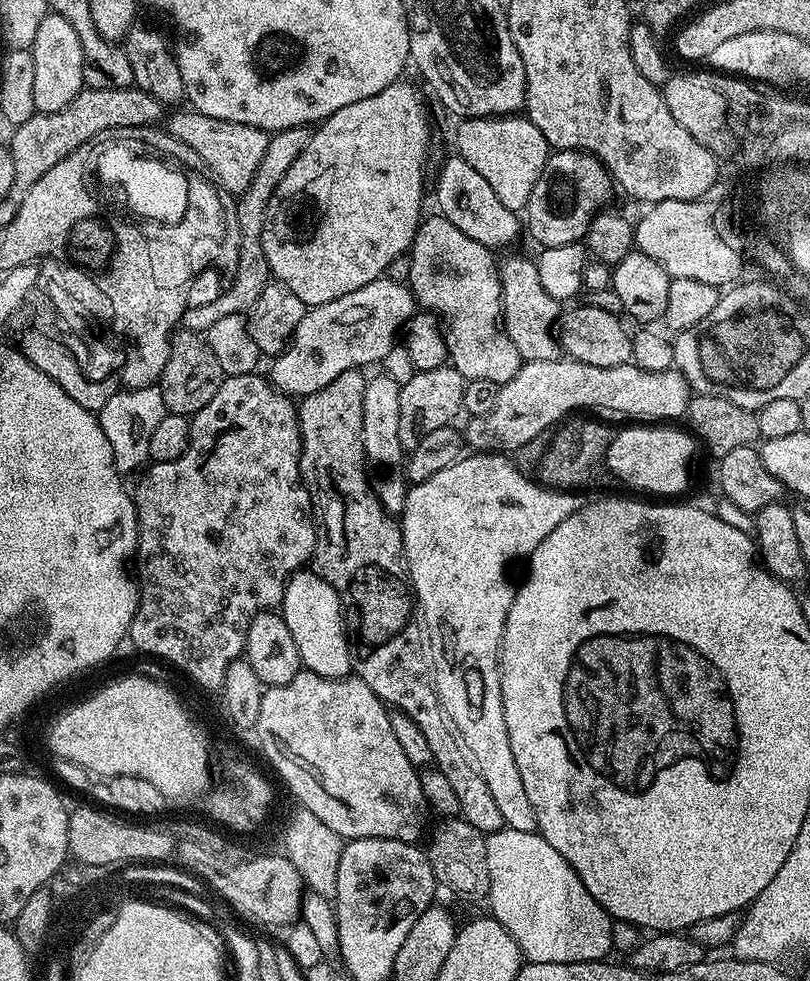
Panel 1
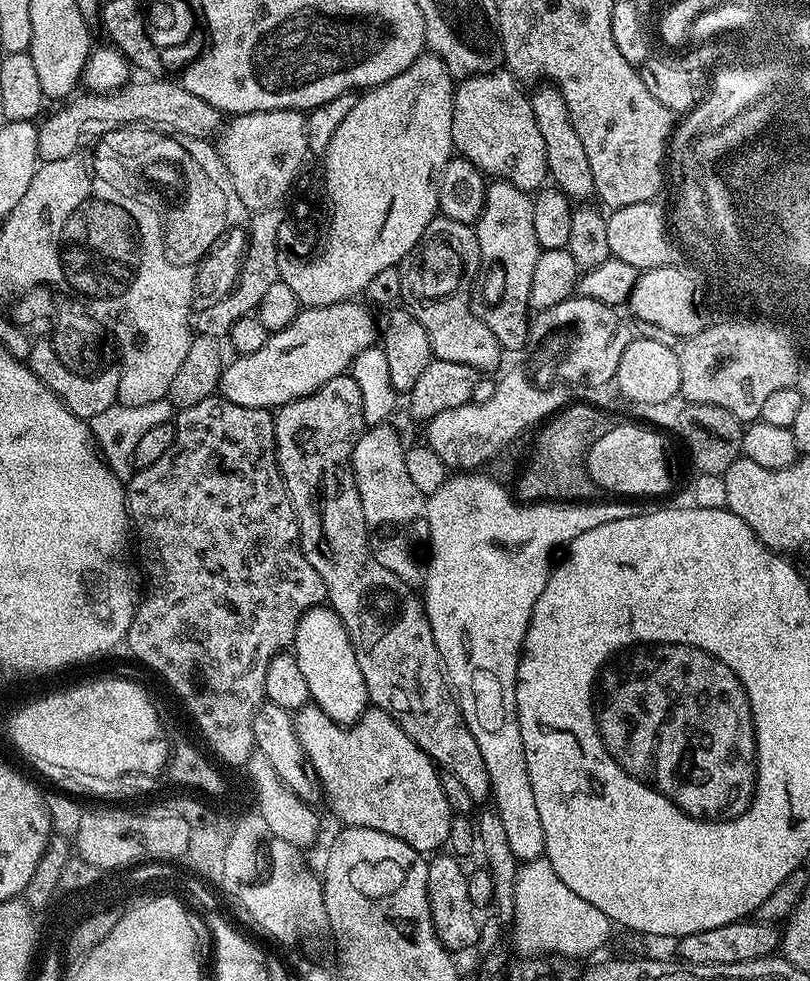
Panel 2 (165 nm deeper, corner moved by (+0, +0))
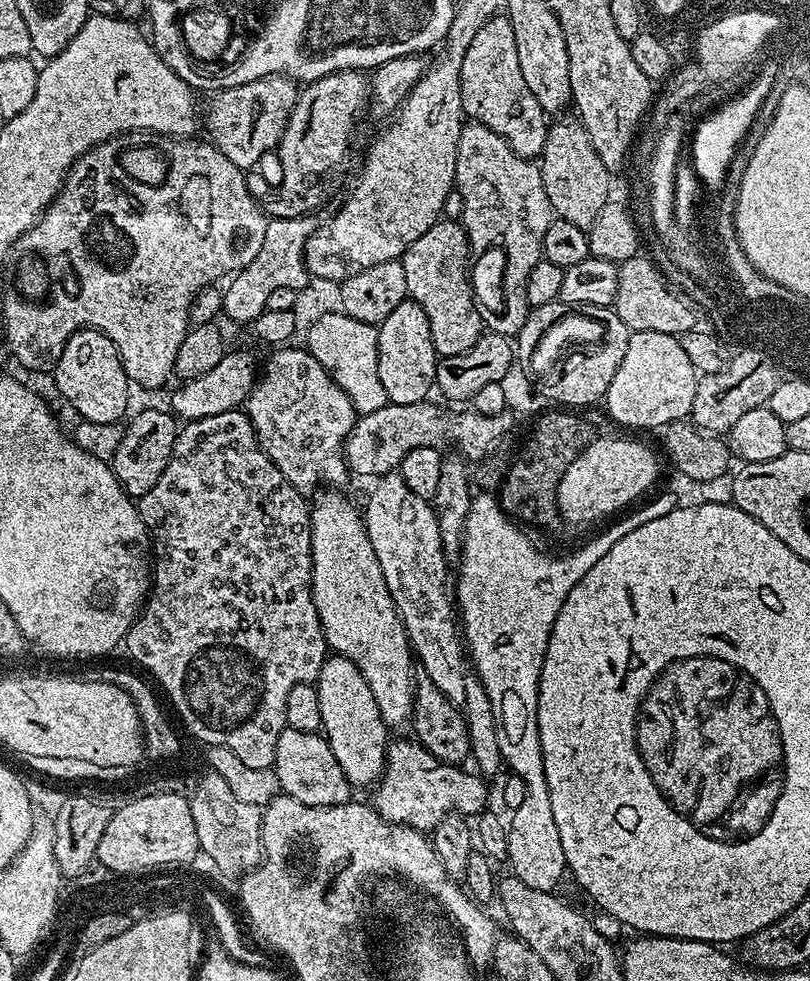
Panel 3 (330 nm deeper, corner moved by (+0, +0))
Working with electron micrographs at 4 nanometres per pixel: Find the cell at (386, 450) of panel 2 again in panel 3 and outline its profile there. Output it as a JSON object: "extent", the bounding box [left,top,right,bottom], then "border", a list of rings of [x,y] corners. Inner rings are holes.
{"extent":[363,470,470,706],"border":[[[393,470],[387,476],[375,481],[372,493],[368,496],[368,505],[363,505],[364,525],[370,538],[370,546],[374,546],[374,554],[378,554],[378,566],[382,566],[382,578],[386,578],[386,586],[394,598],[394,606],[402,618],[404,628],[408,631],[408,643],[412,645],[415,659],[424,667],[423,675],[452,704],[463,706],[466,702],[466,682],[470,678],[470,661],[466,655],[466,645],[458,627],[458,612],[450,595],[450,572],[448,576],[449,557],[444,555],[442,534],[438,526],[435,507],[429,501],[418,498],[410,486],[401,478],[399,471]]]}

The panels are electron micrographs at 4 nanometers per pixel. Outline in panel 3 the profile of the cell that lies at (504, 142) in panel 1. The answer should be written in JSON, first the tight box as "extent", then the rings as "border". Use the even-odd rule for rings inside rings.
{"extent":[460,15,550,161],"border":[[[507,15],[492,16],[474,34],[466,58],[462,58],[460,75],[462,106],[469,121],[494,130],[522,158],[535,161],[546,146],[546,134],[550,127],[549,117],[538,106],[538,98],[530,91],[530,86],[522,75],[518,63],[518,46],[514,42],[514,26]]]}

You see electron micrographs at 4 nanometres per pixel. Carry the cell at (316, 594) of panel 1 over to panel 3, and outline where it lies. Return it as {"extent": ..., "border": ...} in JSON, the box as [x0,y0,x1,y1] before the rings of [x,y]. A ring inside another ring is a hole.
{"extent":[315,654,390,785],"border":[[[332,654],[321,666],[315,685],[318,706],[322,709],[322,735],[327,740],[330,750],[334,750],[338,766],[342,766],[349,784],[375,785],[384,772],[390,730],[382,722],[378,702],[374,702],[374,694],[370,694],[366,678],[362,678],[354,662],[350,662],[344,656]]]}

